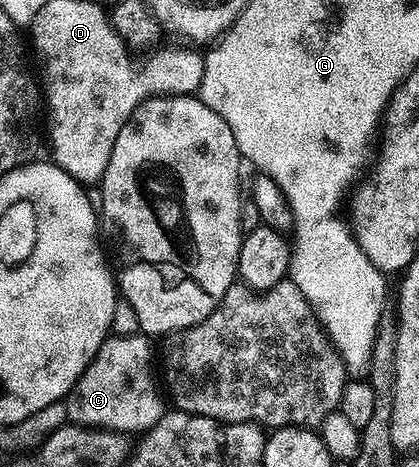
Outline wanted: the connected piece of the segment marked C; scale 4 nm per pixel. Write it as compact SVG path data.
M138 333L133 336L108 336L65 398L66 417L72 424L111 429L129 435L142 434L155 426L167 407L157 391L153 377L152 341Z

